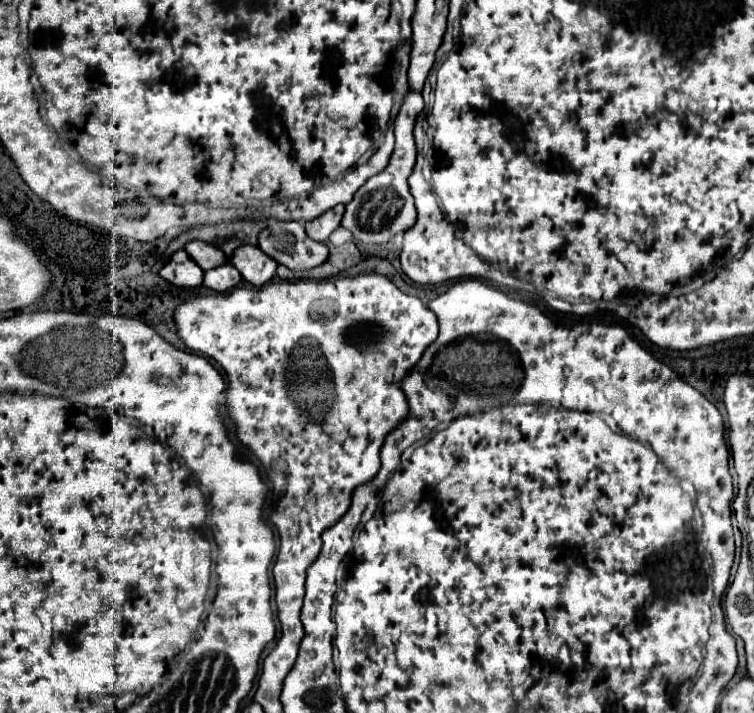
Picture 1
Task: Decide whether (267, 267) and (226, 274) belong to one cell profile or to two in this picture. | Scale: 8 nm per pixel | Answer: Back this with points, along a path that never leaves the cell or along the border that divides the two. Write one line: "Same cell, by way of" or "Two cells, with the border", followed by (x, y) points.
Two cells, with the border (229, 261), (230, 264), (233, 265), (233, 267), (235, 267), (235, 269), (237, 269), (239, 273), (241, 273), (243, 281)

